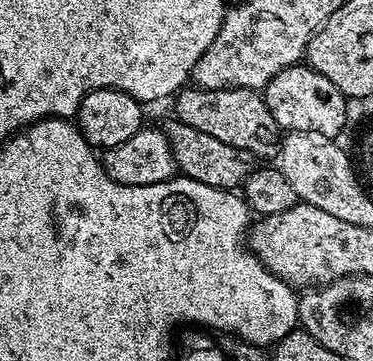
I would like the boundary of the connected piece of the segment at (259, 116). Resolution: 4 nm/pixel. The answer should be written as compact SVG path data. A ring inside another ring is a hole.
M186 87L176 94L176 120L253 154L254 158L278 156L283 130L277 126L264 96L255 89L199 89Z

